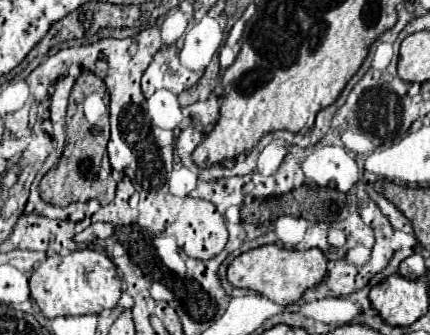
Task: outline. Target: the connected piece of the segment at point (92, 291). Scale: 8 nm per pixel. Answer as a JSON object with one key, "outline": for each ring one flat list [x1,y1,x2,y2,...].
{"outline":[[78,249,66,257,54,255,40,263,32,273,30,293,48,319,54,319,58,315,98,315,106,309,116,307,122,295,122,283,116,275,114,263,106,253]]}

